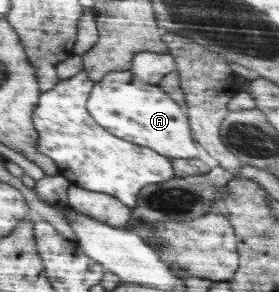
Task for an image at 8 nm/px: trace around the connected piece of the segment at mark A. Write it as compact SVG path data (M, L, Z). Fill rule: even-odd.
M111 71L101 81L94 82L93 91L87 108L103 129L110 130L115 137L134 145L153 149L156 153L162 154L171 160L196 158L198 154L197 143L193 140L192 132L188 124L188 116L185 115L181 106L169 97L165 91L158 86L147 84L139 80L131 71Z

